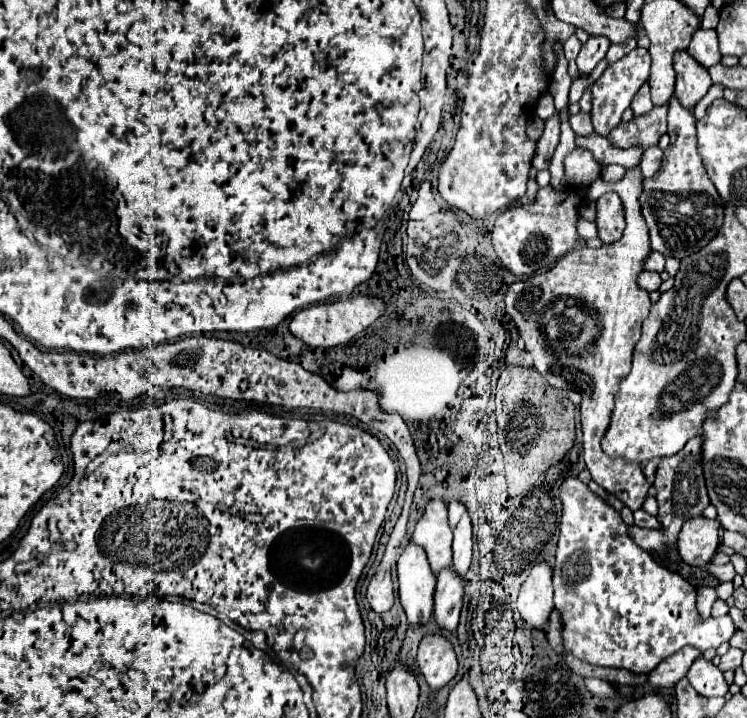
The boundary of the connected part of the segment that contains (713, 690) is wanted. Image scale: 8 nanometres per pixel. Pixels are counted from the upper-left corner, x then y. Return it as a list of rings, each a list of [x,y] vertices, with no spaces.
[[[703,657],[693,661],[687,673],[687,679],[695,687],[695,691],[701,695],[723,697],[727,693],[727,683],[723,679],[723,673],[711,661],[705,661]]]

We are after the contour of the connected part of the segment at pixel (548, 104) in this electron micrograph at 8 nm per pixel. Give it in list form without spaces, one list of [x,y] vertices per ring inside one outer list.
[[[549,91],[543,93],[543,97],[537,101],[537,109],[535,109],[535,113],[537,113],[543,121],[547,121],[547,119],[553,117],[555,107],[553,107],[553,97],[549,95]]]

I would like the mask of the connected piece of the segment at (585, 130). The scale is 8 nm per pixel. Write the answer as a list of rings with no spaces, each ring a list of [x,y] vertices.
[[[581,111],[581,113],[577,113],[577,115],[571,115],[569,121],[571,121],[571,127],[573,127],[573,131],[575,131],[577,135],[587,137],[587,135],[593,133],[593,125],[591,125],[591,115],[589,115],[589,113],[583,113],[583,111]]]

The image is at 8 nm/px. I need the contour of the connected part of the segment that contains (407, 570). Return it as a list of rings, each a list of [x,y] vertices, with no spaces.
[[[413,541],[403,549],[399,561],[399,597],[409,623],[427,623],[433,615],[435,575],[427,563],[425,551]]]

